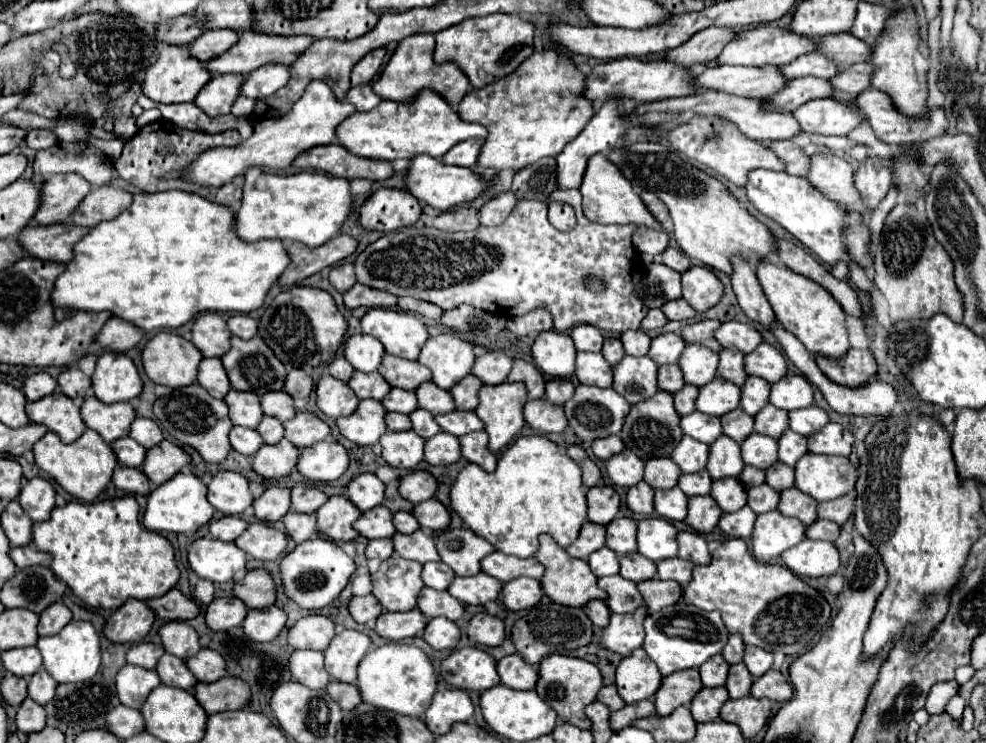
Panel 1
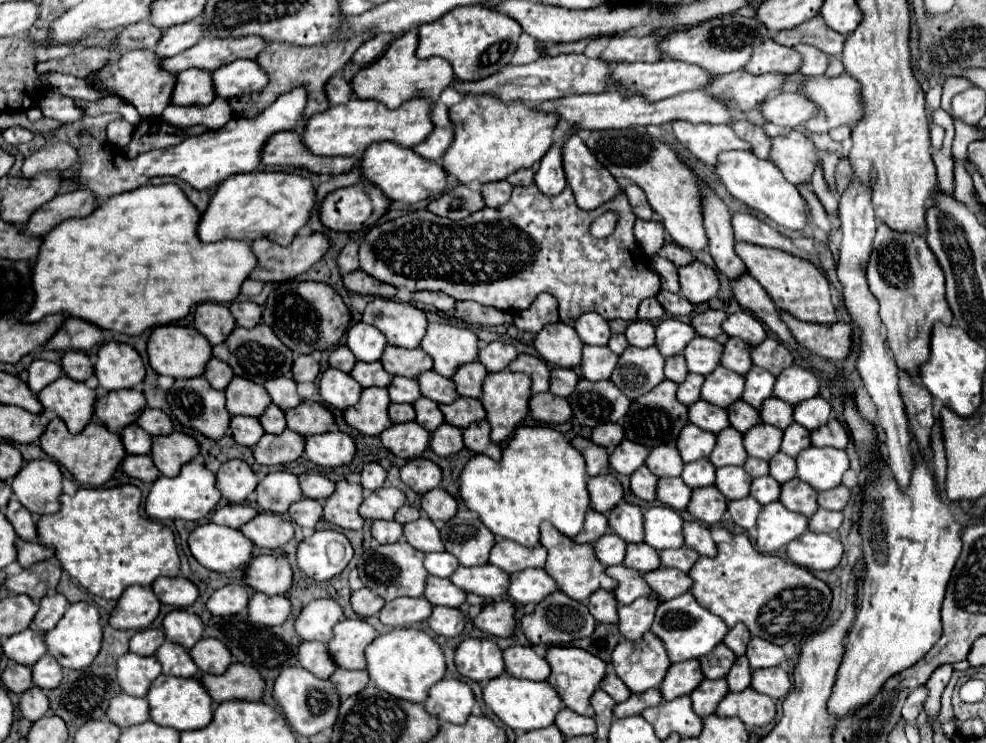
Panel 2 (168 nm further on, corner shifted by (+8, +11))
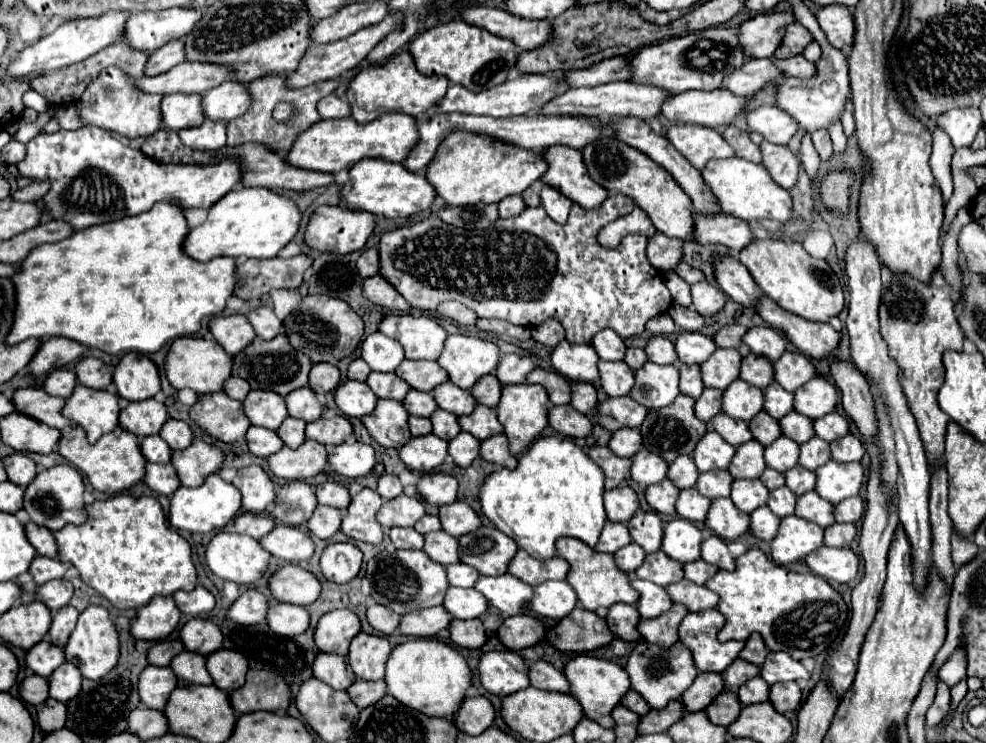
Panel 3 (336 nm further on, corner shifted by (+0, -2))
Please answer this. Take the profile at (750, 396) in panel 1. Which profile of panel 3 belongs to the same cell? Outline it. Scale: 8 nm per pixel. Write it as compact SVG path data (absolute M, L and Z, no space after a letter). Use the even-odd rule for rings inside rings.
M772 381L764 389L764 411L772 419L780 419L786 413L790 413L794 409L792 403L794 403L794 393L788 393L788 391L780 389L780 385L776 381Z

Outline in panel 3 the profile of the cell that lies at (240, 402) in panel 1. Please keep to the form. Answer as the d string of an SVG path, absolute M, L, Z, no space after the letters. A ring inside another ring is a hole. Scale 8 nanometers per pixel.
M250 391L242 401L244 415L252 425L268 427L276 431L280 423L288 417L288 409L284 399L272 391Z

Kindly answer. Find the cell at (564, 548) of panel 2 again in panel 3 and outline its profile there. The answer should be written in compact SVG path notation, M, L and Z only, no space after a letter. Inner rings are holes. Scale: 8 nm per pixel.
M562 537L560 541L556 541L556 551L562 559L566 559L570 563L570 571L566 581L572 585L572 589L578 595L578 601L582 603L582 607L586 611L600 611L602 607L608 609L614 603L628 603L634 605L638 601L638 593L630 587L630 579L626 573L622 573L616 565L614 565L614 557L608 553L598 553L594 549L590 549L588 545L584 545L582 541L574 539L574 537Z

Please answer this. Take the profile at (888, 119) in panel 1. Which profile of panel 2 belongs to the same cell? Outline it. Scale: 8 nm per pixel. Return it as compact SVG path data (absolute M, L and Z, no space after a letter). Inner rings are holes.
M850 76L806 78L800 84L800 92L818 108L818 114L806 122L806 128L810 132L828 132L836 126L852 126L860 120L858 88Z

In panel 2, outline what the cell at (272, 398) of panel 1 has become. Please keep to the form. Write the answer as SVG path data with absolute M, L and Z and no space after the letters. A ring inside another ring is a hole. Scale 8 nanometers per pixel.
M276 378L276 380L268 380L268 384L264 384L264 388L268 390L268 394L272 396L272 402L284 410L288 408L296 408L302 398L296 392L296 382L292 378Z

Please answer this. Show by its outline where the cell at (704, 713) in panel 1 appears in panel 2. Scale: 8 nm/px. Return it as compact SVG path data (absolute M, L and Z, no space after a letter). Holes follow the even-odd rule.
M704 680L692 694L692 708L700 718L706 718L710 714L714 714L716 706L720 704L720 700L728 694L728 684L726 680Z

